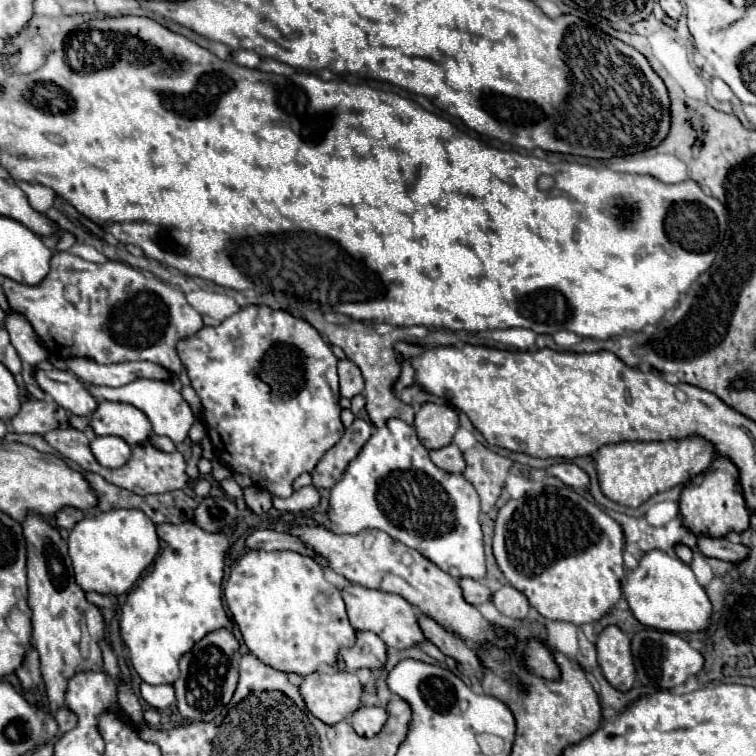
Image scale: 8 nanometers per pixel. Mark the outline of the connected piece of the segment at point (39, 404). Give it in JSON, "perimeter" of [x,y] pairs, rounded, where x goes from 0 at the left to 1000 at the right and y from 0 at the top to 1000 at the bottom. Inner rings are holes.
{"perimeter":[[[40,528],[29,533],[26,544],[13,554],[13,562],[19,573],[58,575],[69,567],[90,565],[90,549],[87,549],[87,541],[82,541],[77,533]]]}

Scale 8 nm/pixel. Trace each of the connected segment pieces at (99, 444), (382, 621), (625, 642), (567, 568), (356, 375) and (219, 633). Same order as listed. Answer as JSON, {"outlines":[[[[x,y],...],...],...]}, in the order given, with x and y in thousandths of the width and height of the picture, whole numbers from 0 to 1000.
{"outlines":[[[[124,578],[119,583],[119,594],[135,618],[159,618],[159,612],[167,612],[169,602],[175,602],[169,586],[153,578]]],[[[458,771],[452,776],[452,790],[460,806],[463,827],[471,835],[492,835],[513,856],[524,856],[524,858],[540,858],[561,848],[561,840],[556,840],[556,829],[550,829],[550,806],[534,790],[500,779],[487,779],[474,771]]],[[[804,827],[788,848],[788,861],[802,901],[817,914],[833,914],[841,893],[833,845],[815,827]]],[[[722,644],[714,652],[690,660],[675,660],[656,684],[653,737],[669,761],[672,771],[690,782],[701,800],[720,819],[741,819],[759,827],[791,821],[820,790],[820,766],[825,761],[825,705],[820,694],[802,681],[791,668],[775,663],[754,644]]],[[[463,475],[447,478],[447,496],[450,496],[450,522],[452,525],[466,528],[468,522],[476,522],[481,517],[481,501],[476,496],[476,488]]],[[[299,829],[278,835],[265,845],[254,861],[238,872],[238,896],[230,903],[233,933],[243,951],[280,954],[307,925],[315,903],[315,858],[317,851]]]]}

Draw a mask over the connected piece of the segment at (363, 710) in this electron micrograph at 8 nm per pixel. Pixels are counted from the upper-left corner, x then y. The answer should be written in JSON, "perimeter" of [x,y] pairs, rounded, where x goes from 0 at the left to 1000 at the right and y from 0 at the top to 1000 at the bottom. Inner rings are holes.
{"perimeter":[[[479,933],[476,938],[471,938],[463,946],[463,951],[466,951],[466,962],[474,972],[495,975],[508,962],[508,956],[513,951],[513,943],[511,943],[511,938],[503,938],[503,935]]]}

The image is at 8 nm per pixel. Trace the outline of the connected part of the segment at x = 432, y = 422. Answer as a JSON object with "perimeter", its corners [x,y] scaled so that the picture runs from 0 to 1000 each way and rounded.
{"perimeter":[[[561,533],[550,549],[548,565],[556,586],[566,597],[585,594],[598,586],[598,578],[606,567],[606,546],[593,536]]]}

